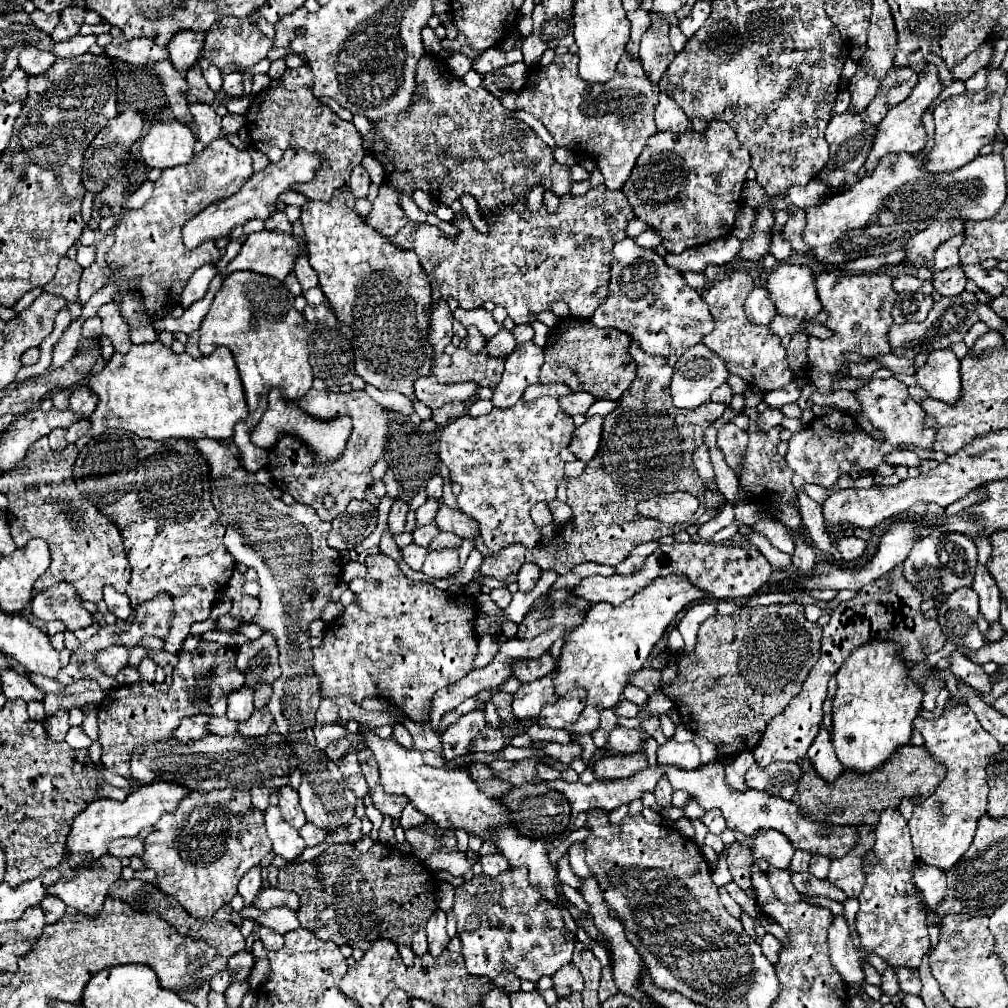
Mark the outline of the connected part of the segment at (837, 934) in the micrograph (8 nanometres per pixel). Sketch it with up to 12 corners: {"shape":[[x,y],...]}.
{"shape":[[844,916],[828,930],[830,962],[846,984],[864,978]]}

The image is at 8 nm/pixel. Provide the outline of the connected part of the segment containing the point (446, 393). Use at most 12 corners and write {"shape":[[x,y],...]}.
{"shape":[[434,374],[414,382],[414,396],[428,408],[470,400],[476,384],[440,384]]}

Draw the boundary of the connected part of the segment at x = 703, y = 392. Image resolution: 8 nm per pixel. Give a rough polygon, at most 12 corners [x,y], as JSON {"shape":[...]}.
{"shape":[[696,344],[674,364],[676,408],[698,408],[730,376],[726,362]]}

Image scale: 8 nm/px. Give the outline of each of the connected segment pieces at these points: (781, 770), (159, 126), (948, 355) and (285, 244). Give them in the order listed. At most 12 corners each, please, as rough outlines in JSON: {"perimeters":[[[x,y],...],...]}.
{"perimeters":[[[798,762],[754,764],[750,788],[790,800],[802,768]],[[156,122],[140,142],[146,166],[174,168],[194,156],[180,122]],[[948,348],[928,354],[916,380],[930,398],[962,394],[960,360]],[[248,234],[220,274],[252,270],[284,280],[294,270],[298,240]]]}

